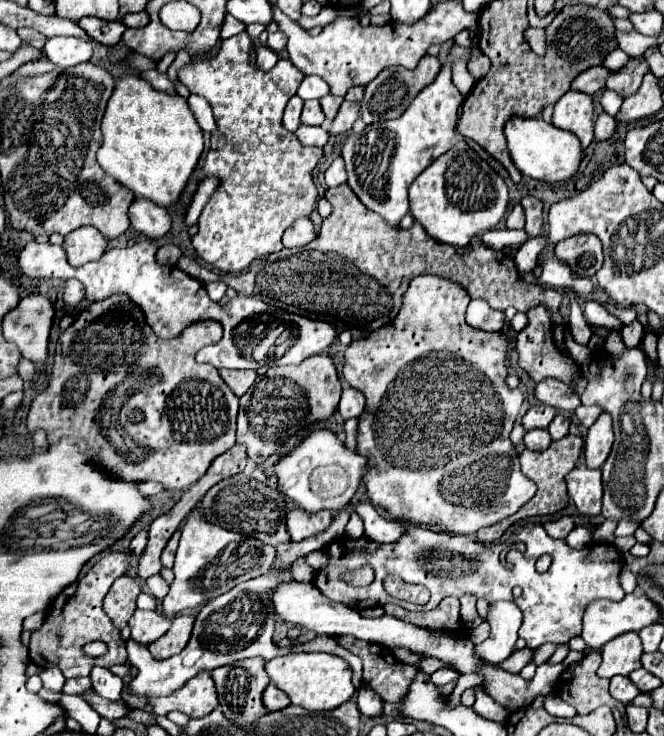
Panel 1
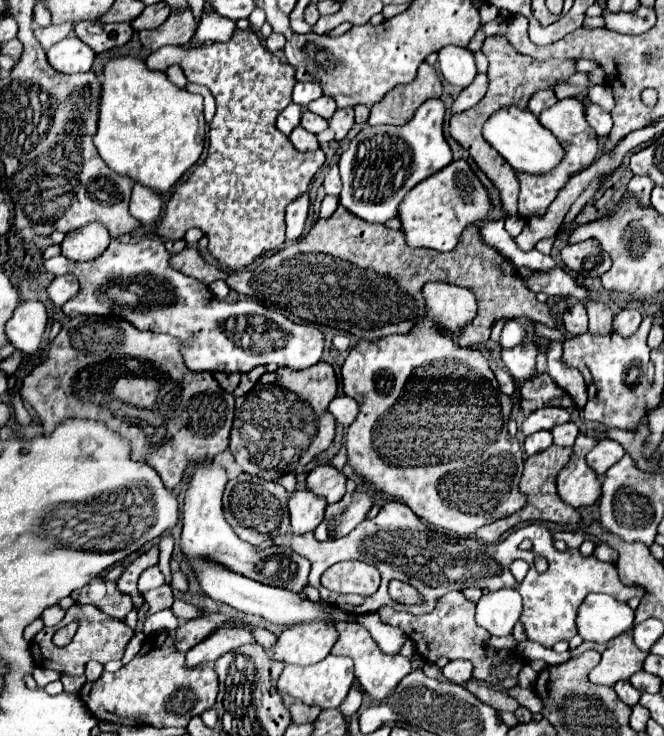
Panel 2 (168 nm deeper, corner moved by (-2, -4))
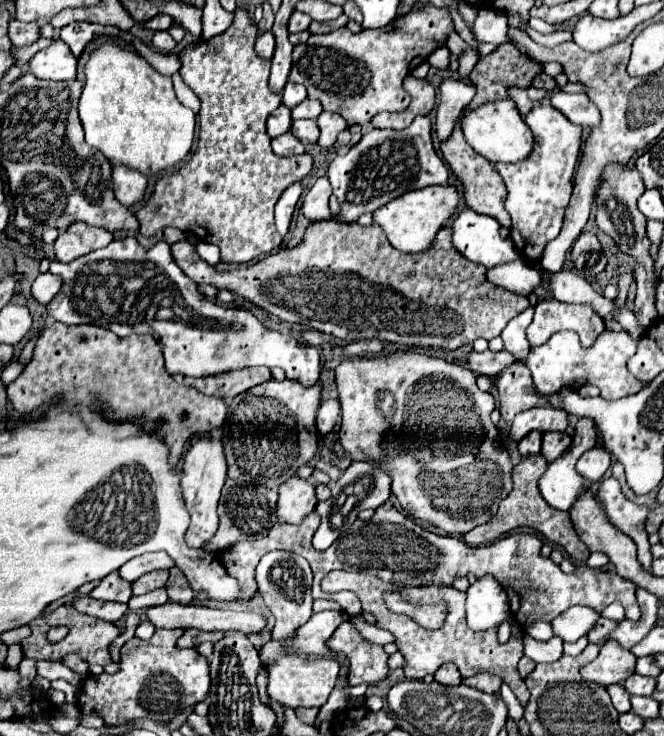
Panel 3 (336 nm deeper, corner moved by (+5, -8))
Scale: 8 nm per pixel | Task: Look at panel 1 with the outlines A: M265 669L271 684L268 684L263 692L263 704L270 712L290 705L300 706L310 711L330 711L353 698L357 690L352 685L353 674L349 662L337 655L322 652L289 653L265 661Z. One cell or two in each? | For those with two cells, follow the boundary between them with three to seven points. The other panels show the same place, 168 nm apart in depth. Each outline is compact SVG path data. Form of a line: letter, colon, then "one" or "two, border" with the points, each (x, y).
A: two, border (271, 683), (275, 683), (284, 692), (291, 704)

